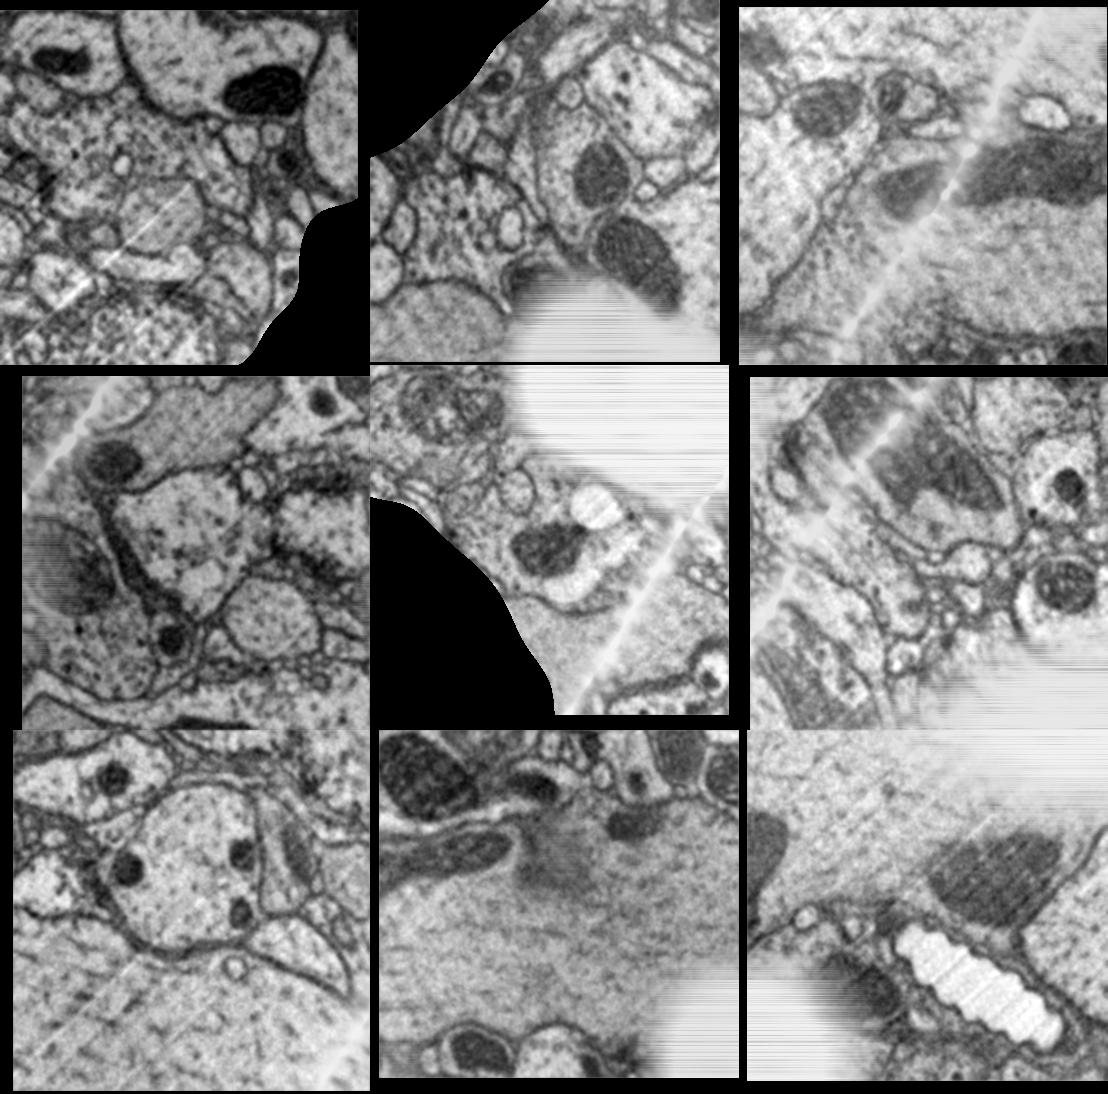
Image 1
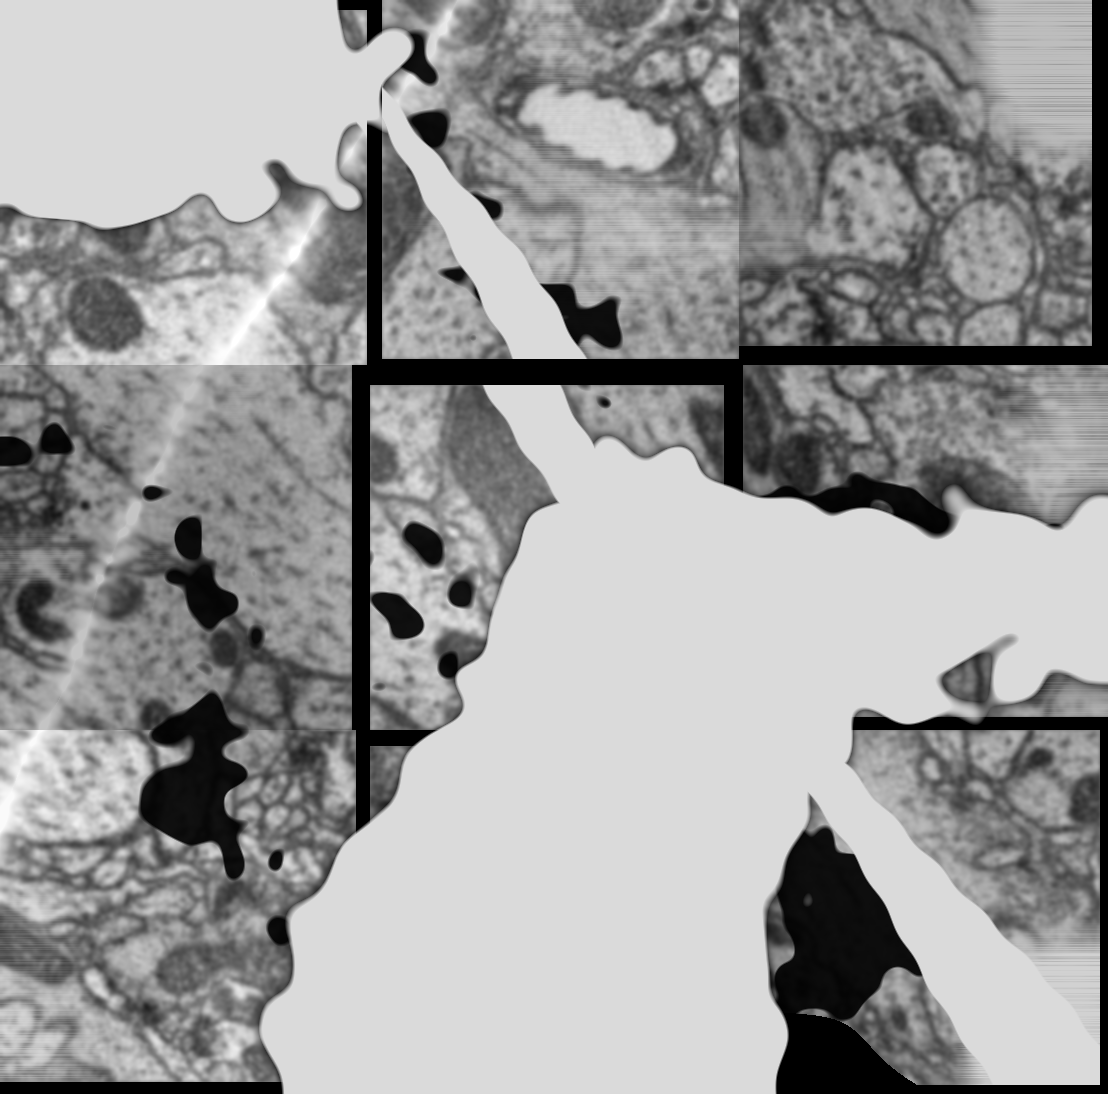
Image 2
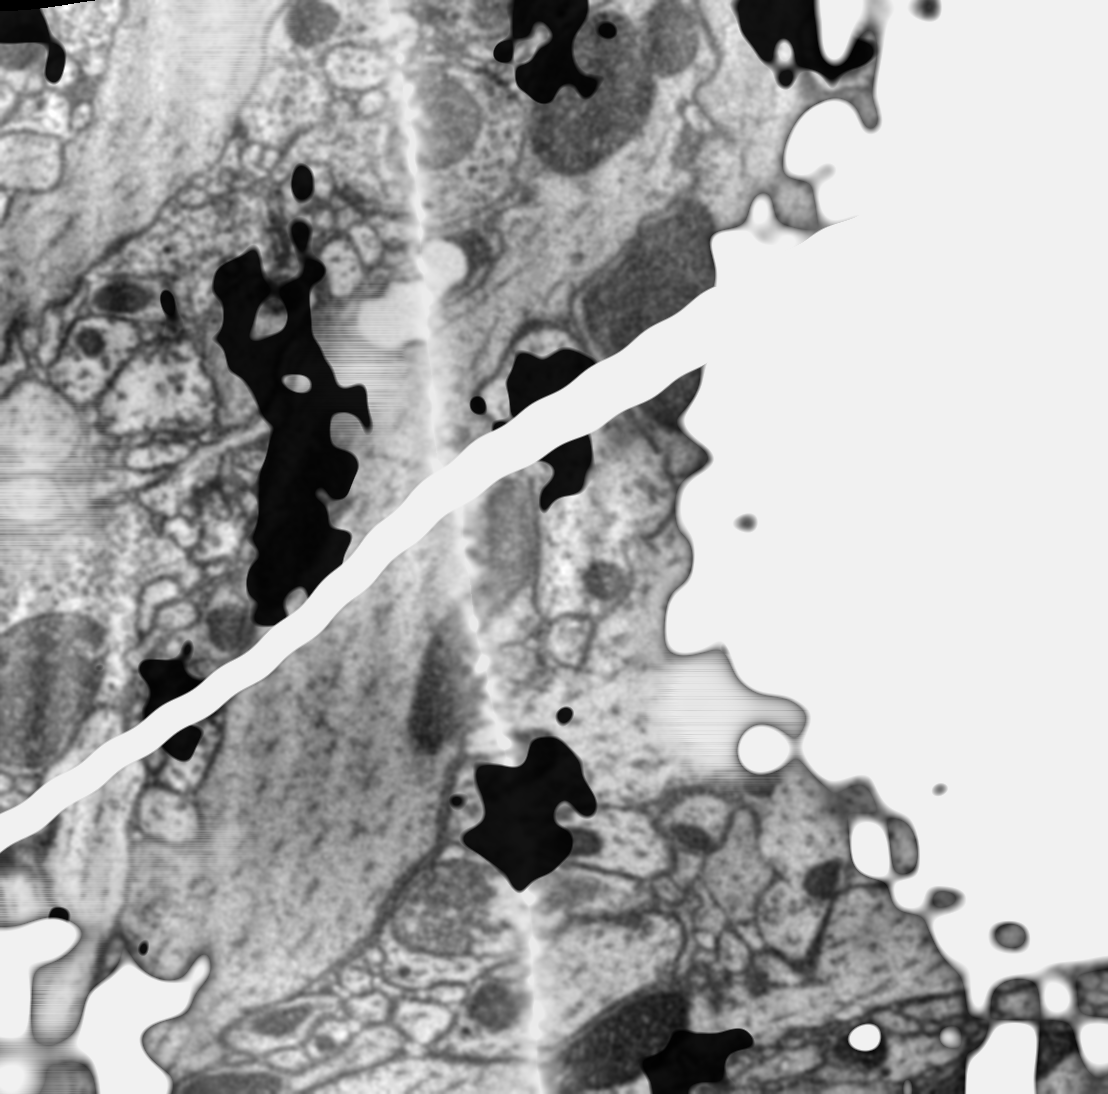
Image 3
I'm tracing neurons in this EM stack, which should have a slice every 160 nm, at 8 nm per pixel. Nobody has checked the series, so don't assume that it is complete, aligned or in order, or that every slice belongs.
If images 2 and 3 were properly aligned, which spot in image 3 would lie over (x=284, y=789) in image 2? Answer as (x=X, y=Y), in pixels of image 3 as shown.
(x=707, y=940)

